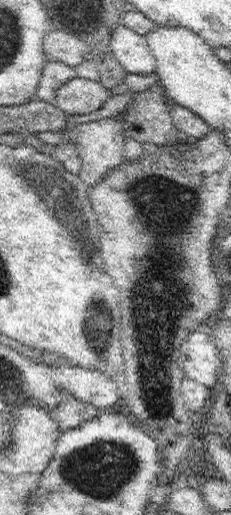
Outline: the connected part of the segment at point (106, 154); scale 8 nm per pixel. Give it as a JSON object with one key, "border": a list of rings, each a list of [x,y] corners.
{"border":[[[112,116],[110,118],[101,119],[99,121],[90,121],[89,123],[84,123],[83,125],[78,125],[78,126],[74,127],[73,129],[70,129],[70,131],[66,132],[66,134],[64,136],[58,136],[58,135],[56,135],[56,133],[51,132],[51,131],[44,131],[44,132],[38,133],[38,137],[39,137],[39,140],[41,140],[41,144],[46,143],[46,144],[54,144],[54,145],[57,144],[59,142],[59,140],[62,137],[65,137],[66,135],[73,136],[73,138],[75,138],[75,140],[77,140],[77,142],[79,142],[79,146],[81,146],[82,170],[80,173],[80,179],[84,182],[85,187],[89,191],[93,191],[94,188],[98,188],[98,186],[100,186],[100,184],[104,184],[104,182],[106,182],[106,180],[108,180],[108,178],[110,178],[112,176],[112,173],[114,171],[117,171],[119,169],[119,166],[123,165],[126,162],[126,158],[125,158],[125,141],[126,141],[125,129],[124,129],[124,125],[123,125],[122,120],[115,117],[115,116]]]}

